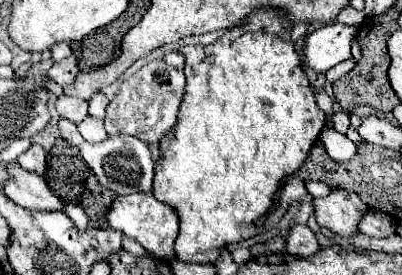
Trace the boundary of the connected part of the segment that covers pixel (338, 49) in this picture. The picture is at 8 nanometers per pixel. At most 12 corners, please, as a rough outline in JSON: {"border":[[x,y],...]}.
{"border":[[329,23],[305,39],[307,65],[327,73],[351,59],[357,27]]}

